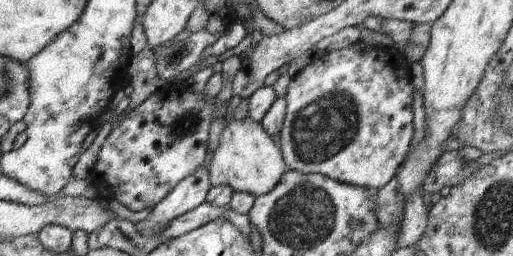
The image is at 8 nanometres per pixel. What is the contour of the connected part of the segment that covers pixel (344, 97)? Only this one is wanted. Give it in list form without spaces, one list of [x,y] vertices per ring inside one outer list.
[[[356,42],[349,47],[344,47],[337,51],[318,51],[312,55],[312,61],[295,75],[288,85],[285,101],[287,104],[285,121],[280,131],[280,145],[282,158],[289,170],[295,170],[302,174],[321,174],[332,180],[359,186],[367,189],[380,190],[390,179],[398,173],[402,163],[407,157],[409,147],[414,138],[413,129],[413,101],[415,86],[412,84],[412,74],[410,63],[404,57],[402,51],[395,48],[377,48],[376,46],[366,46],[363,42]]]

